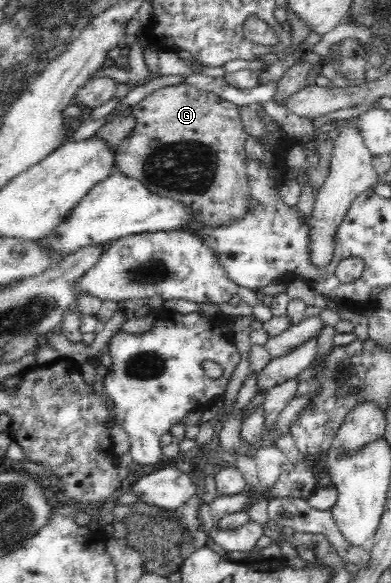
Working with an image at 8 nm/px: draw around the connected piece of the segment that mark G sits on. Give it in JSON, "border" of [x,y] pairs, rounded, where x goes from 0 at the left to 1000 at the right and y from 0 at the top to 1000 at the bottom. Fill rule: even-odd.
{"border":[[[460,142],[455,146],[422,148],[396,154],[391,160],[368,166],[353,178],[338,182],[335,196],[345,201],[345,220],[335,230],[309,242],[309,247],[294,256],[297,288],[304,295],[330,302],[330,305],[355,309],[371,316],[371,321],[407,336],[422,336],[432,341],[458,345],[473,353],[494,358],[494,369],[504,372],[504,381],[545,386],[545,389],[583,386],[593,377],[619,372],[637,364],[639,322],[629,297],[629,262],[627,240],[634,230],[621,220],[619,202],[614,201],[611,182],[573,172],[552,160],[504,153],[488,144]]]}

